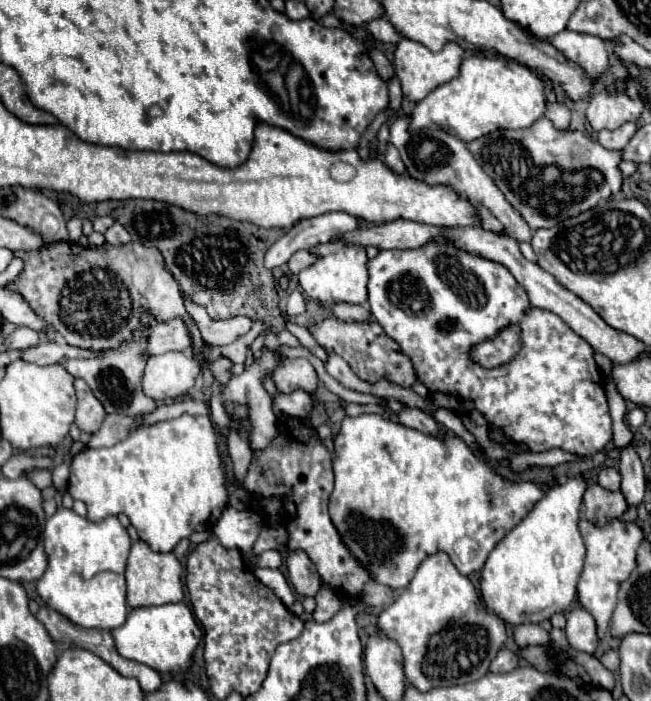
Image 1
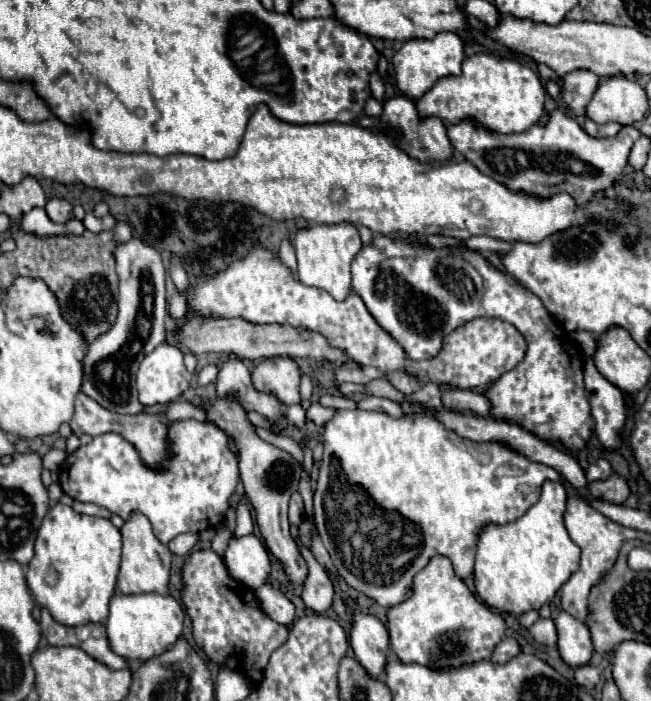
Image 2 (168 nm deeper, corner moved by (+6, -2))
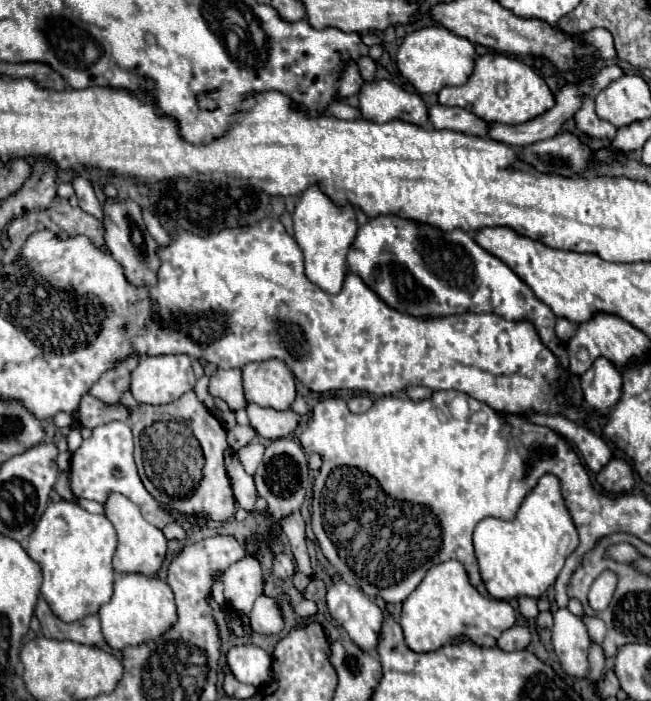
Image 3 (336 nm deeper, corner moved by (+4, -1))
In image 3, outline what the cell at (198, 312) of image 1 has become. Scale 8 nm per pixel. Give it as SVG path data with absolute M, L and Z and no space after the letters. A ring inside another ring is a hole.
M146 210L146 212L144 212L144 222L146 222L146 228L148 228L150 236L152 236L160 246L166 246L166 242L170 242L170 236L162 230L162 226L160 226L158 218L156 218L150 210Z

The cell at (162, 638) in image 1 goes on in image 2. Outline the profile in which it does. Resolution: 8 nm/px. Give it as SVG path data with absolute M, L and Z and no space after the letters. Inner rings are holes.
M116 593L110 599L110 615L106 621L106 635L110 641L112 651L116 651L124 659L150 659L152 655L160 655L176 643L182 635L184 611L180 603L172 595L160 593L138 593L138 595L124 595Z

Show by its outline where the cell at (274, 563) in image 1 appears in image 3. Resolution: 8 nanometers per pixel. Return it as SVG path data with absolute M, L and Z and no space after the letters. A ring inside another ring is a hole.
M248 554L242 560L234 562L224 572L224 596L230 608L238 610L242 616L248 616L254 600L264 590L262 568L256 556Z

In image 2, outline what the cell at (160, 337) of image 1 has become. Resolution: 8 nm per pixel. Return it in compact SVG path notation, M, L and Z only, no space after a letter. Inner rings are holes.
M204 319L204 323L184 323L176 333L178 339L192 353L208 353L220 351L226 355L236 355L240 359L262 359L262 357L310 357L314 361L328 361L332 365L348 363L346 355L328 347L328 341L322 335L312 335L308 331L300 331L296 327L252 327L252 323L244 323L244 319Z

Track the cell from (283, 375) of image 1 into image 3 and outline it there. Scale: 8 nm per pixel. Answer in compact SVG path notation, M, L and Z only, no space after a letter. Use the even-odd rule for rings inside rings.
M276 358L250 362L242 368L246 400L274 410L288 410L296 398L296 380L292 370Z

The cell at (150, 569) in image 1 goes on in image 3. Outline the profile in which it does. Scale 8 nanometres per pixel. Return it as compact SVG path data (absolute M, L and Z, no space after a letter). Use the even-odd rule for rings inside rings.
M110 494L104 508L106 508L106 518L114 524L116 532L118 532L118 548L116 548L116 554L114 554L114 570L118 574L158 576L158 572L162 568L162 558L160 556L166 556L166 538L164 538L164 534L156 526L146 522L142 518L138 506L134 506L134 502L124 498L122 494Z

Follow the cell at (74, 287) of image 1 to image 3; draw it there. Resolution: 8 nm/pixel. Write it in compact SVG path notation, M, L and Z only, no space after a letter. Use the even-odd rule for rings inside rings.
M54 198L54 202L46 208L46 210L38 210L38 212L26 212L24 216L18 216L14 218L10 224L8 224L8 238L12 240L12 246L6 250L4 258L2 258L2 264L10 264L10 262L16 262L18 260L18 254L22 250L22 246L26 244L26 238L30 238L30 234L38 232L38 230L52 230L56 232L60 238L70 238L70 234L84 234L88 236L94 246L98 246L100 250L106 250L106 244L104 244L104 234L102 234L102 222L96 220L94 216L82 212L80 208L72 208L70 202L66 198Z

